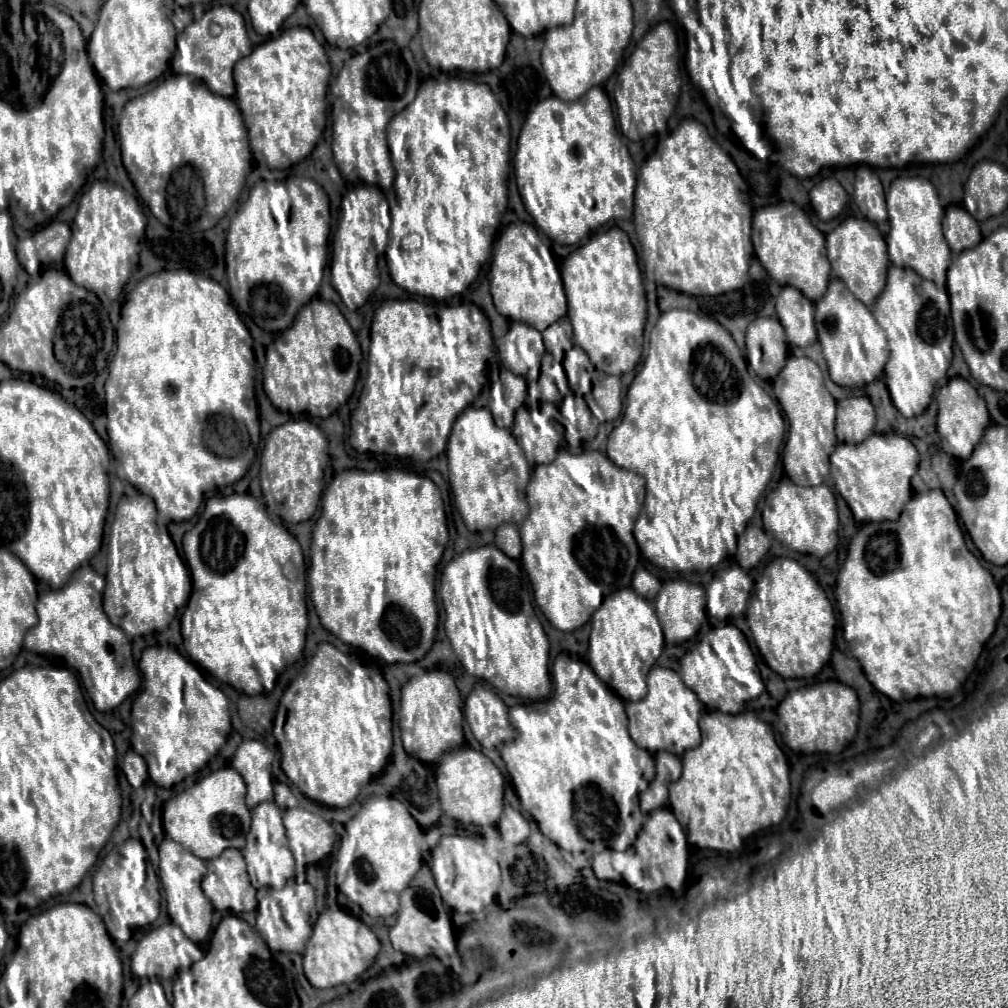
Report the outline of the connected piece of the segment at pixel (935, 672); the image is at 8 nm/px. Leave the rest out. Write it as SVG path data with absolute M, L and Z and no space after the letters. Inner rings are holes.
M932 489L910 499L900 519L864 523L860 527L838 573L835 598L850 653L860 661L868 681L880 693L900 701L950 695L966 681L1001 616L1002 599L996 585L990 571L966 549L957 514L946 495L940 489Z

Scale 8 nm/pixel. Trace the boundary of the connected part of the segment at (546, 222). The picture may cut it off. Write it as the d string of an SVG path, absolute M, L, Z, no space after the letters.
M592 87L586 95L572 103L554 95L538 102L522 125L514 155L514 171L526 211L554 243L574 245L590 231L612 219L632 219L636 173L628 147L622 143L622 135L616 127L610 99L600 87Z

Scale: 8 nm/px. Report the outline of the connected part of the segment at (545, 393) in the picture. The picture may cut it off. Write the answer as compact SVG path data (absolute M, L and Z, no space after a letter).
M542 373L538 385L540 385L542 397L544 397L546 401L550 401L550 403L554 403L554 405L560 405L560 403L562 403L562 395L560 395L560 391L558 391L558 387L556 387L554 377L548 377L548 375Z

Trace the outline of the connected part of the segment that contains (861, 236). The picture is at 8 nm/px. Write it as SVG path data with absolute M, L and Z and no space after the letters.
M848 217L832 233L826 235L826 249L832 263L832 275L842 279L850 293L854 293L854 297L858 297L866 307L870 307L876 301L878 293L882 293L888 271L886 241L876 225L866 219Z

